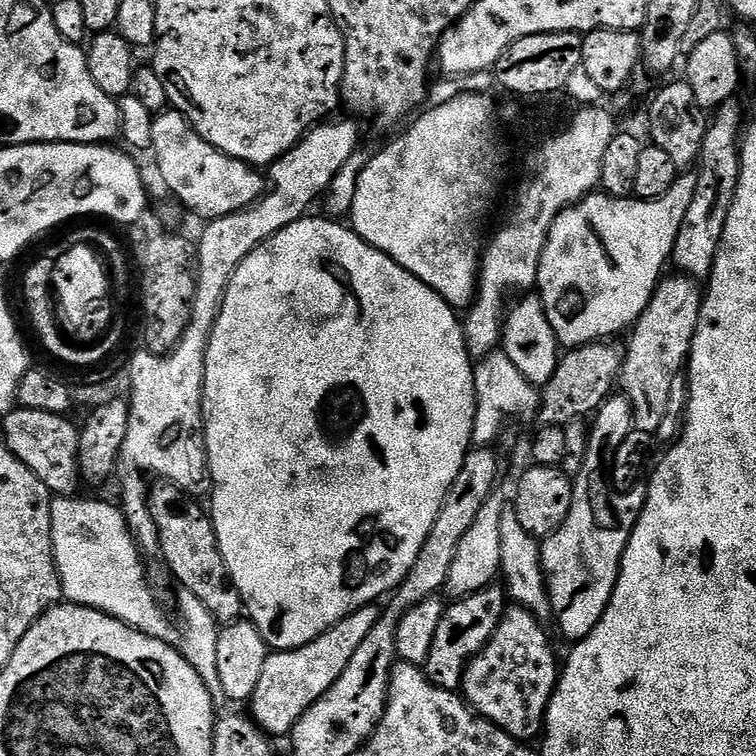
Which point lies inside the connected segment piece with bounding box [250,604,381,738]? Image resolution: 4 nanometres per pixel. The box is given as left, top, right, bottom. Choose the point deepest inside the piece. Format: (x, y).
(291, 681)

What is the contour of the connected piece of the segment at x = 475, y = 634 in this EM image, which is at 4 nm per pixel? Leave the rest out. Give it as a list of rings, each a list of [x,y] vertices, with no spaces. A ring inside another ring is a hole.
[[[492,586],[473,596],[457,599],[445,607],[442,622],[438,622],[438,630],[434,633],[434,644],[430,646],[430,652],[422,665],[422,671],[431,684],[448,692],[456,692],[461,687],[464,667],[488,645],[498,622],[504,616],[505,593],[501,592]]]

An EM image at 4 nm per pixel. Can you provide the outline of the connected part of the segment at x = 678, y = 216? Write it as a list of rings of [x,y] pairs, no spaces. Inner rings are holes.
[[[688,170],[677,175],[670,190],[657,200],[589,194],[554,218],[542,250],[536,288],[546,310],[546,318],[557,341],[565,349],[619,337],[616,336],[619,332],[627,333],[636,323],[662,279],[664,263],[667,265],[671,261],[682,218],[686,218],[686,210],[690,210],[690,202],[694,202],[697,186],[696,172]]]

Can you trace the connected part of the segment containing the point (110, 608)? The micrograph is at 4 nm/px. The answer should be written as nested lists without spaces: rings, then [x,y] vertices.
[[[56,498],[52,502],[52,553],[56,559],[56,569],[60,575],[60,585],[64,591],[63,599],[69,604],[78,604],[82,608],[93,608],[113,616],[126,626],[138,629],[155,640],[176,642],[180,636],[178,650],[194,666],[198,678],[206,686],[213,701],[224,700],[222,682],[218,679],[218,624],[204,606],[189,592],[181,591],[180,595],[180,632],[164,617],[152,588],[148,585],[148,576],[144,573],[144,564],[140,561],[141,549],[128,530],[123,511],[115,503],[103,504],[100,500],[76,500],[77,498]]]

